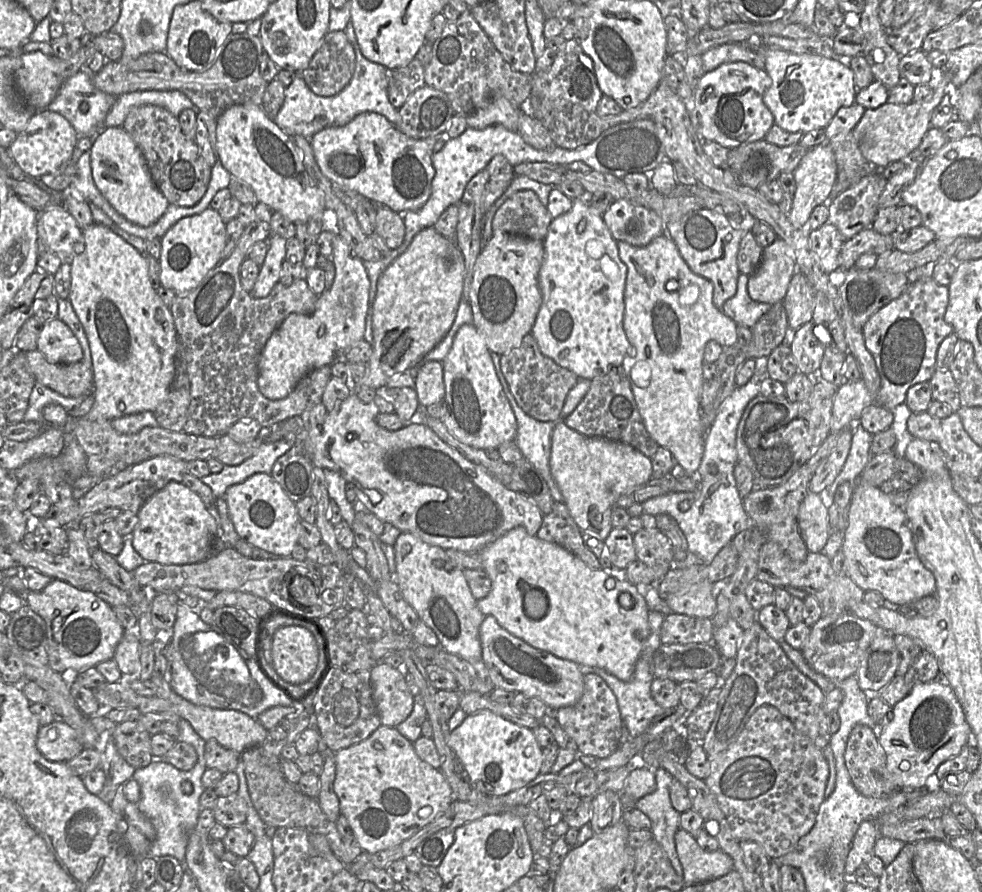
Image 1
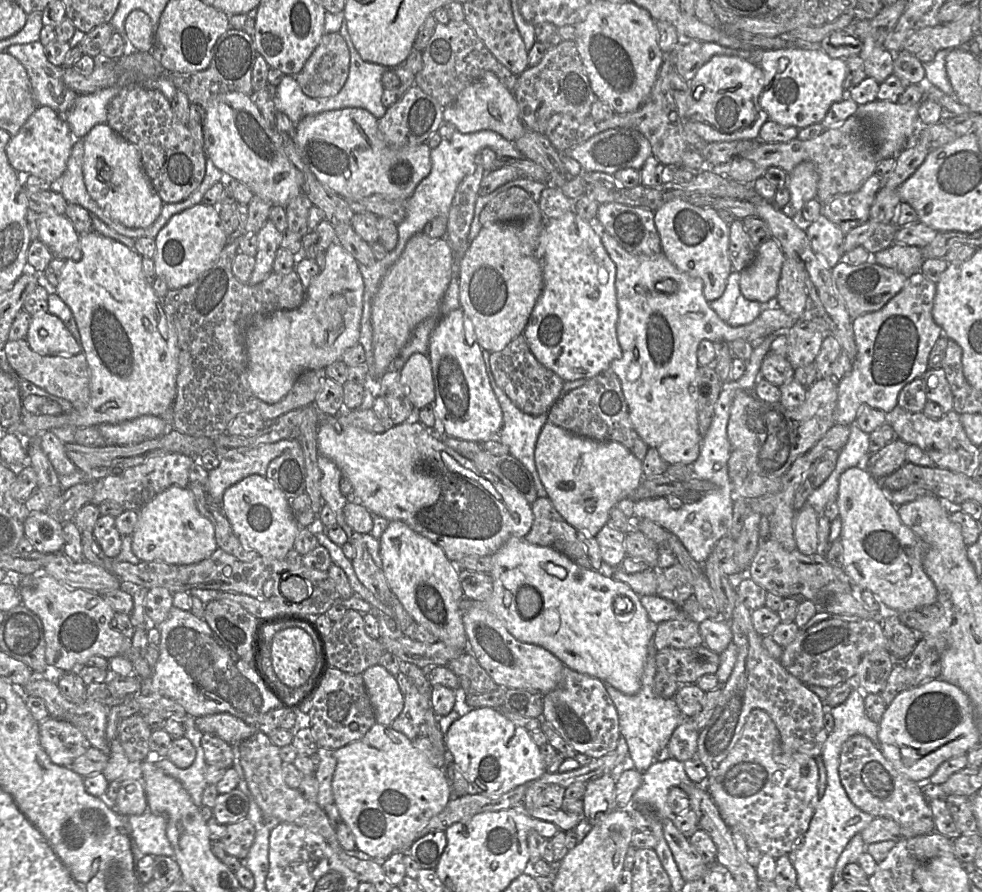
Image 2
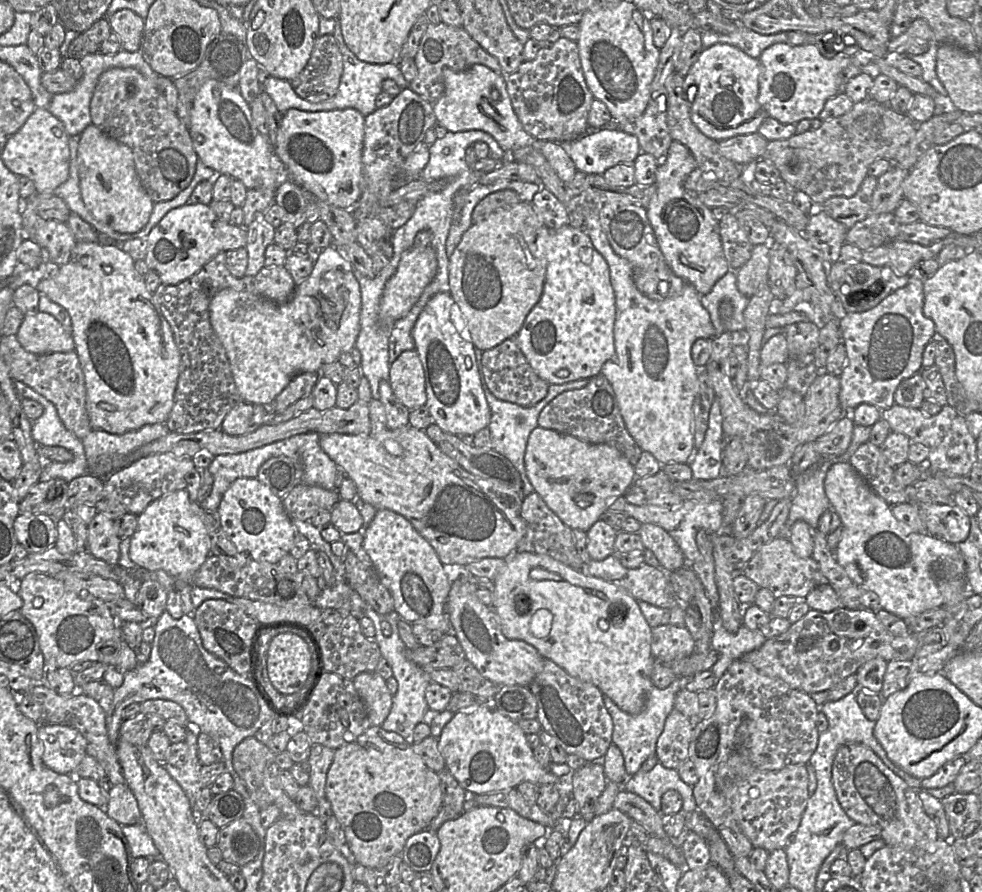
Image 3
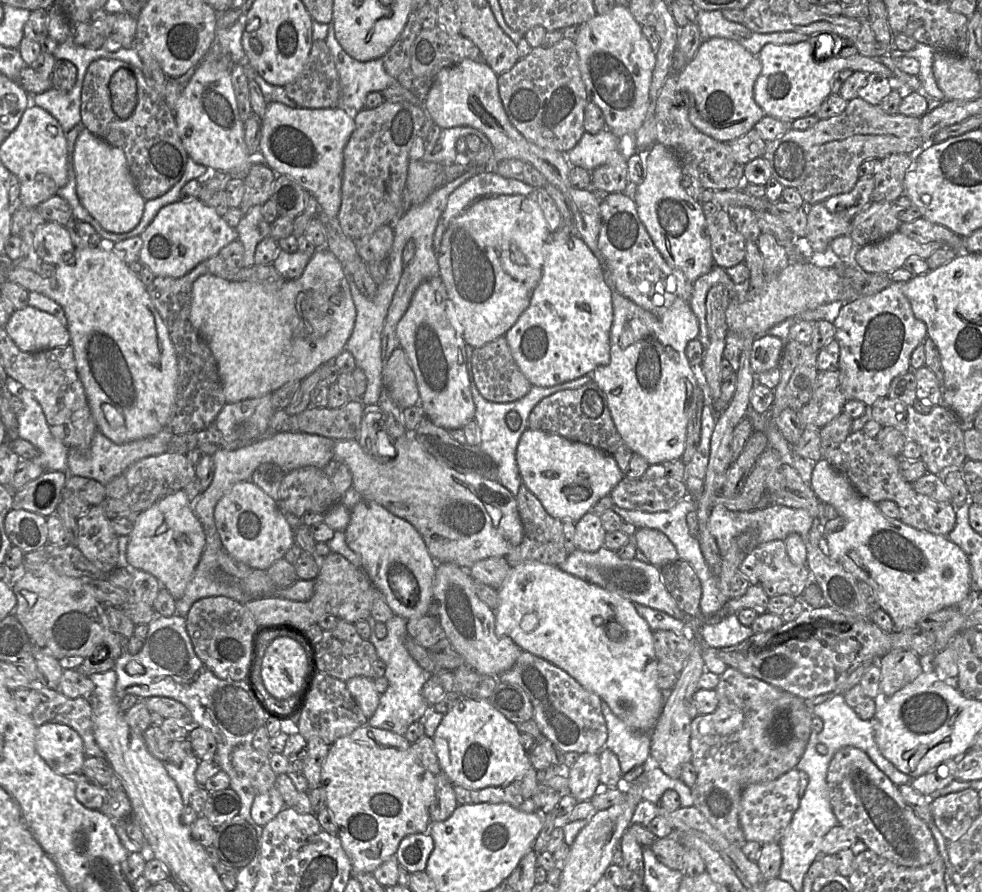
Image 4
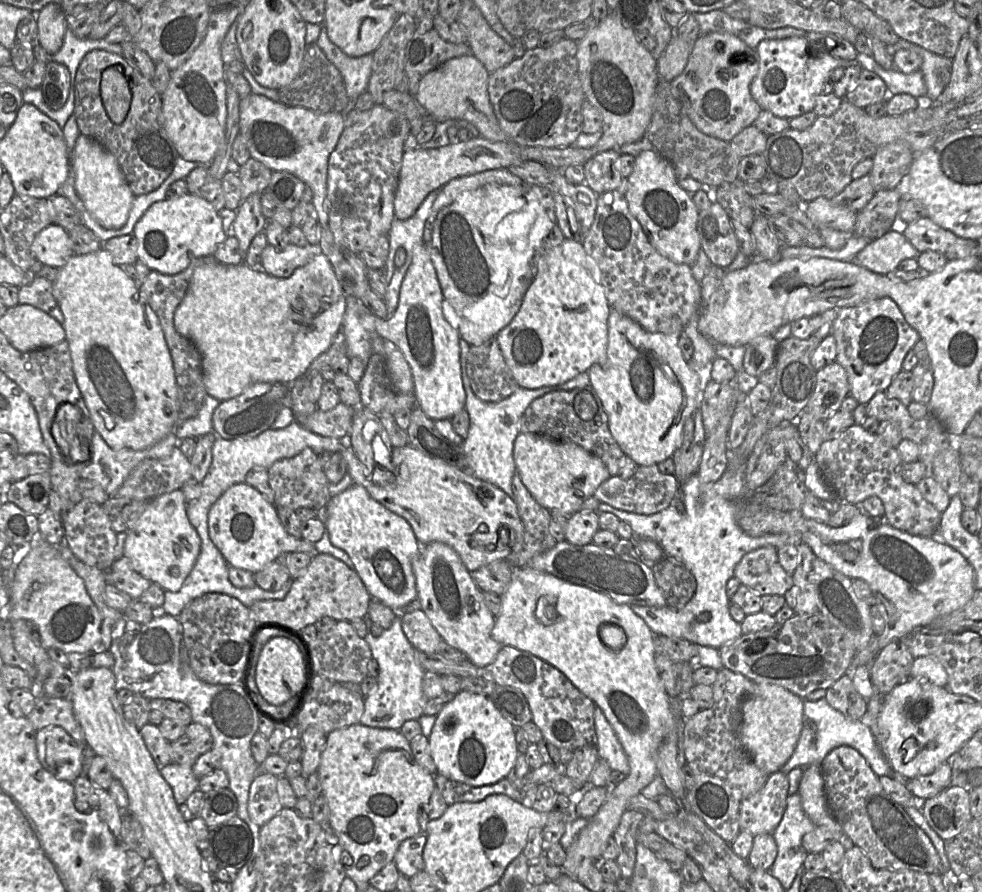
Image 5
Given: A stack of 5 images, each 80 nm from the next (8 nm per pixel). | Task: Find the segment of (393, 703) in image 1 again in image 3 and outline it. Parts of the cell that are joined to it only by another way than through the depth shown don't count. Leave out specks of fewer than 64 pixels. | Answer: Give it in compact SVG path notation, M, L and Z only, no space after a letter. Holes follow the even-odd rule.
M362 672L355 676L353 684L363 700L371 725L381 726L392 707L393 694L389 691L386 679L372 672Z

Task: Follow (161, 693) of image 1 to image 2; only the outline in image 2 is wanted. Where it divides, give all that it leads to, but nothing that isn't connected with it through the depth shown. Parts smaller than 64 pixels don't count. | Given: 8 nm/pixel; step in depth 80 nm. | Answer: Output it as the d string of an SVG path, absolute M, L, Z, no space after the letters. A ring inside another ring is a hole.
M216 713L195 718L195 724L202 733L214 734L230 745L238 745L257 731L257 725L250 725L229 713Z

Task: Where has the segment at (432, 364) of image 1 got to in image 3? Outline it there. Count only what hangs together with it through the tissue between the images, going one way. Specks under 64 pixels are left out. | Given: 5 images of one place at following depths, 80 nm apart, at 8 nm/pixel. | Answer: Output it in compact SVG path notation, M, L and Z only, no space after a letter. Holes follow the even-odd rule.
M404 351L391 363L388 381L395 396L410 411L425 406L425 373L417 351Z

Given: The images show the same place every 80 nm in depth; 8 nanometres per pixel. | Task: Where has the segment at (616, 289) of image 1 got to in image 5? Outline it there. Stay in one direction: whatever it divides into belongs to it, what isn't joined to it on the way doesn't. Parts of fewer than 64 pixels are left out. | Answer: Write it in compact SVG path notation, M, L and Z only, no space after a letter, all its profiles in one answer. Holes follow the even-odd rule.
M566 239L559 246L545 251L539 249L536 253L535 262L533 259L533 279L520 308L511 322L495 337L505 363L520 388L537 389L563 384L587 372L591 366L605 362L611 307L604 287L585 267L588 257L581 242Z

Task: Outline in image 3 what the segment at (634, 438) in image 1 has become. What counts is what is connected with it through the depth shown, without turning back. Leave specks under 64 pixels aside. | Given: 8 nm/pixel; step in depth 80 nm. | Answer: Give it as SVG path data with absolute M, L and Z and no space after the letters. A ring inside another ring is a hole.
M601 373L590 378L582 388L566 390L551 400L538 416L538 427L571 435L592 444L607 444L617 448L635 465L643 452L628 432L618 400L608 379Z

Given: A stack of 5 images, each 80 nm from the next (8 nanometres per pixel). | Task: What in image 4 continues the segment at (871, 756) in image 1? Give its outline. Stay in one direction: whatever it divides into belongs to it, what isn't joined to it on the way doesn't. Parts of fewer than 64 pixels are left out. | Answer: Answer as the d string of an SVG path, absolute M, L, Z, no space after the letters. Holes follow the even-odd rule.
M851 746L839 749L830 761L826 780L839 825L854 831L868 850L907 868L925 866L938 857L935 839L926 822L905 802L898 785L864 751Z

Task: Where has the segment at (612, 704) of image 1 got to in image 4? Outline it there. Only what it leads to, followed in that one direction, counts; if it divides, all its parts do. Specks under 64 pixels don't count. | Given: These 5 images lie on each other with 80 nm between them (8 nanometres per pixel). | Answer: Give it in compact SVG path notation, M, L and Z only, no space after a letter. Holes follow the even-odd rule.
M522 651L514 665L496 678L518 685L527 693L533 706L533 720L541 734L563 752L598 755L605 748L607 727L601 699L566 671L530 652Z

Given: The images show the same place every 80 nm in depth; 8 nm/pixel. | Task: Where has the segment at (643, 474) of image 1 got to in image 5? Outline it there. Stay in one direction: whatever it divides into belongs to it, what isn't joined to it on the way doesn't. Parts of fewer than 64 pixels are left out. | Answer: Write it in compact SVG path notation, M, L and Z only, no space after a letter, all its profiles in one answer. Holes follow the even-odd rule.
M519 433L514 441L516 472L533 498L550 512L571 516L581 510L584 501L611 477L600 458L569 442L553 440L533 433Z

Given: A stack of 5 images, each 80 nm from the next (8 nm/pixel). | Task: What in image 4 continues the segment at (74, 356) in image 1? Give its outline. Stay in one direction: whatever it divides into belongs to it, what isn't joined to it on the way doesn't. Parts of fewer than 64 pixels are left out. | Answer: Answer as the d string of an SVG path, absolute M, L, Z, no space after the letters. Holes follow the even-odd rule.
M32 306L15 310L4 329L18 348L26 353L71 343L68 329L55 316Z

